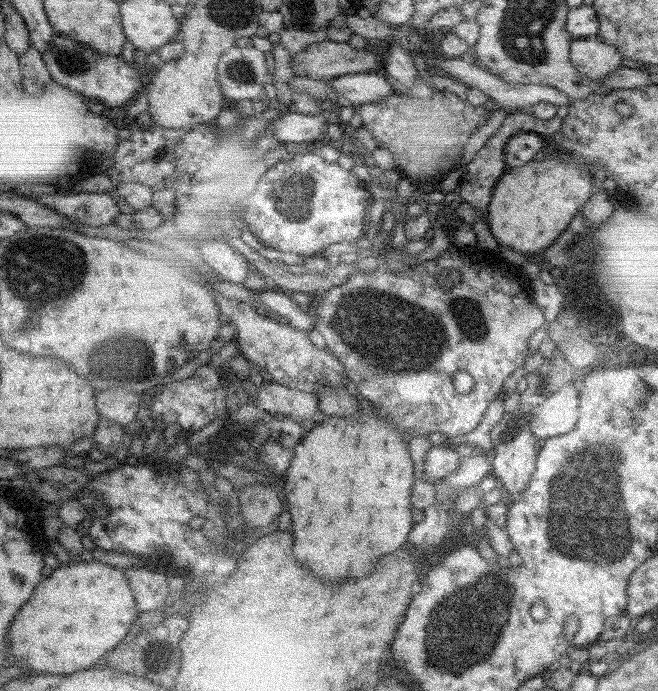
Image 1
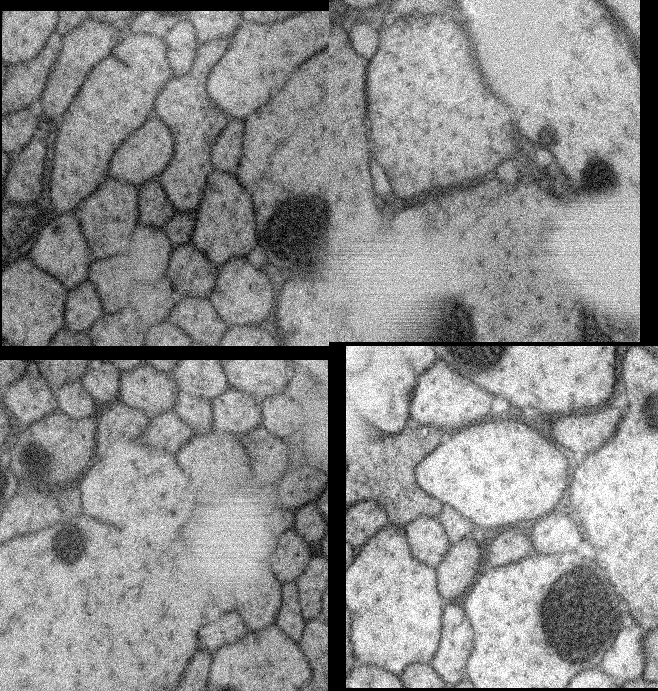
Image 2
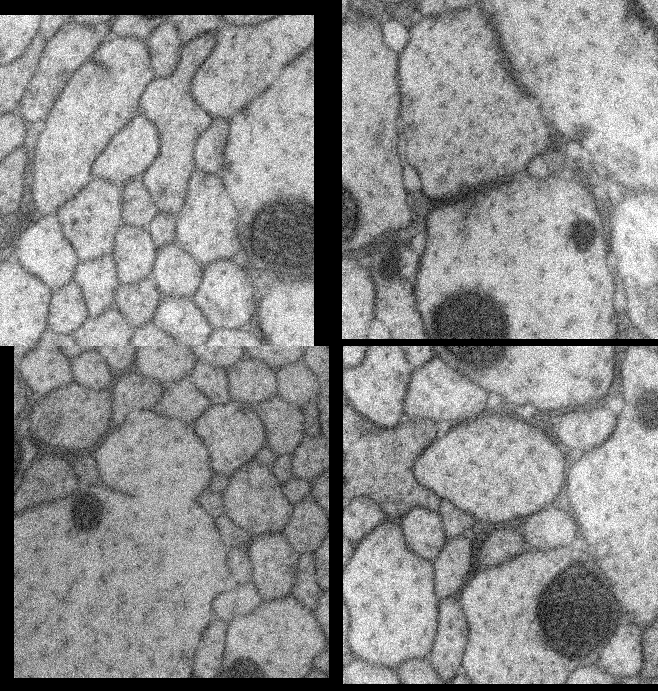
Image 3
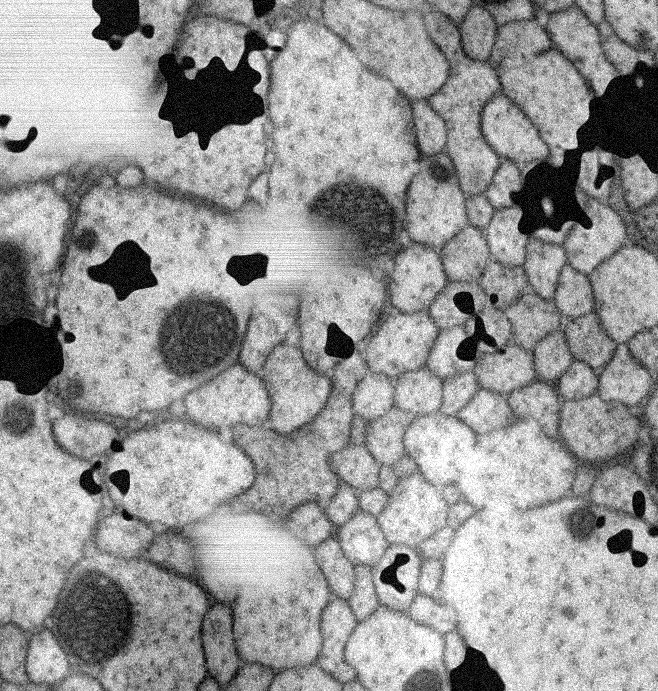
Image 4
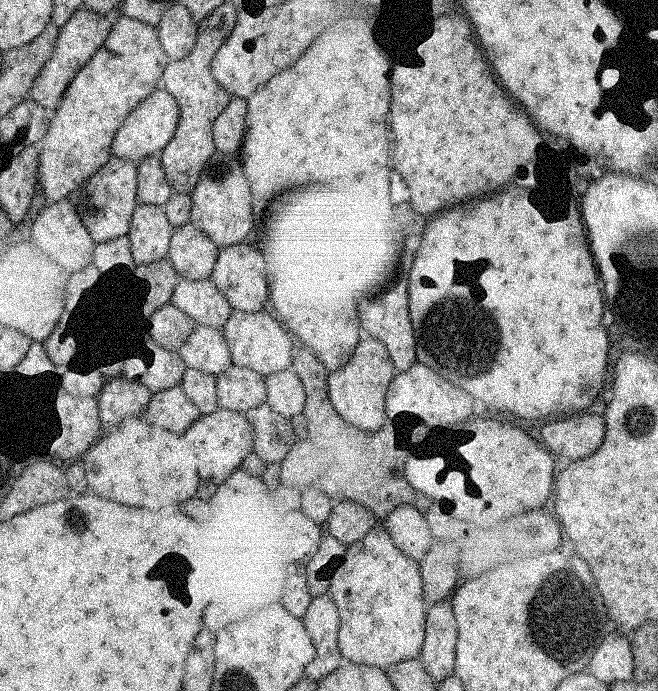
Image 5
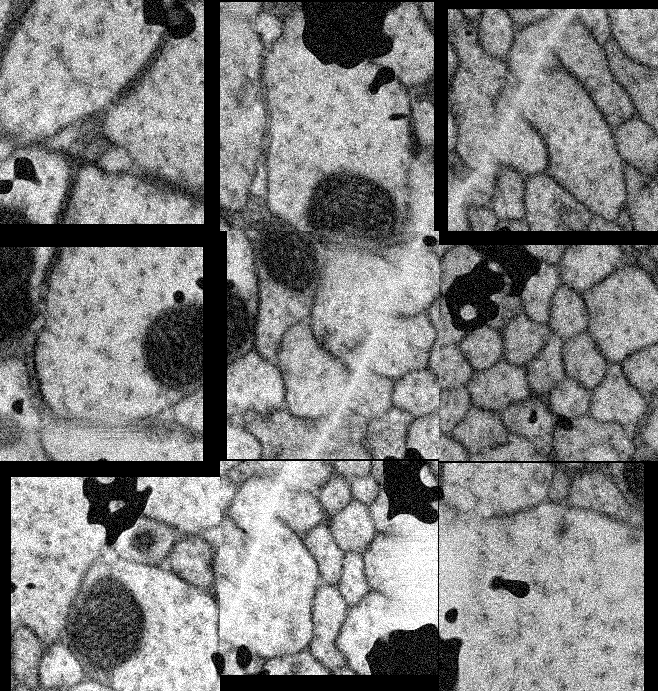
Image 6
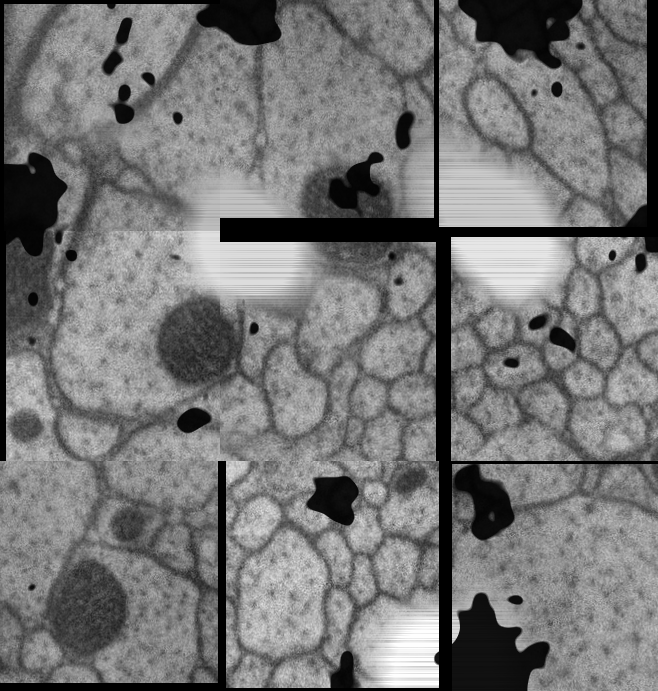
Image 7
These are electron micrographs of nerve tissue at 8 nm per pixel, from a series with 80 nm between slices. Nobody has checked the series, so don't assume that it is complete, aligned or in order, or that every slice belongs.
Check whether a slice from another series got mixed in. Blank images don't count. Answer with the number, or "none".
1

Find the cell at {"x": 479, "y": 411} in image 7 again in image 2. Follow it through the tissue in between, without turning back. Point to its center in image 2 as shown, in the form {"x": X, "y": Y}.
{"x": 165, "y": 431}

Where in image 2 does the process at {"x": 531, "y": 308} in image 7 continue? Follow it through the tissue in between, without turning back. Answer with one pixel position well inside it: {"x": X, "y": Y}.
{"x": 120, "y": 336}

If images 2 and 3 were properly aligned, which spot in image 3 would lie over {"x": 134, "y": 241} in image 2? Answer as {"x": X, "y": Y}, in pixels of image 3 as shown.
{"x": 117, "y": 244}

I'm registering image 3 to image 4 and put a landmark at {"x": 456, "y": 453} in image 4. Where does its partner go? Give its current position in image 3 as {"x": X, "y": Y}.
{"x": 214, "y": 439}

